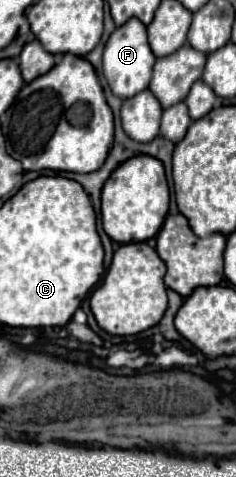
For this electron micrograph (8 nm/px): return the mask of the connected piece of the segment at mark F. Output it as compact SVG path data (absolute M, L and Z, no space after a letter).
M130 18L126 24L118 26L110 34L110 38L104 46L104 76L106 76L112 92L120 98L132 98L140 90L148 88L154 62L156 62L156 56L148 46L146 26L138 18Z

